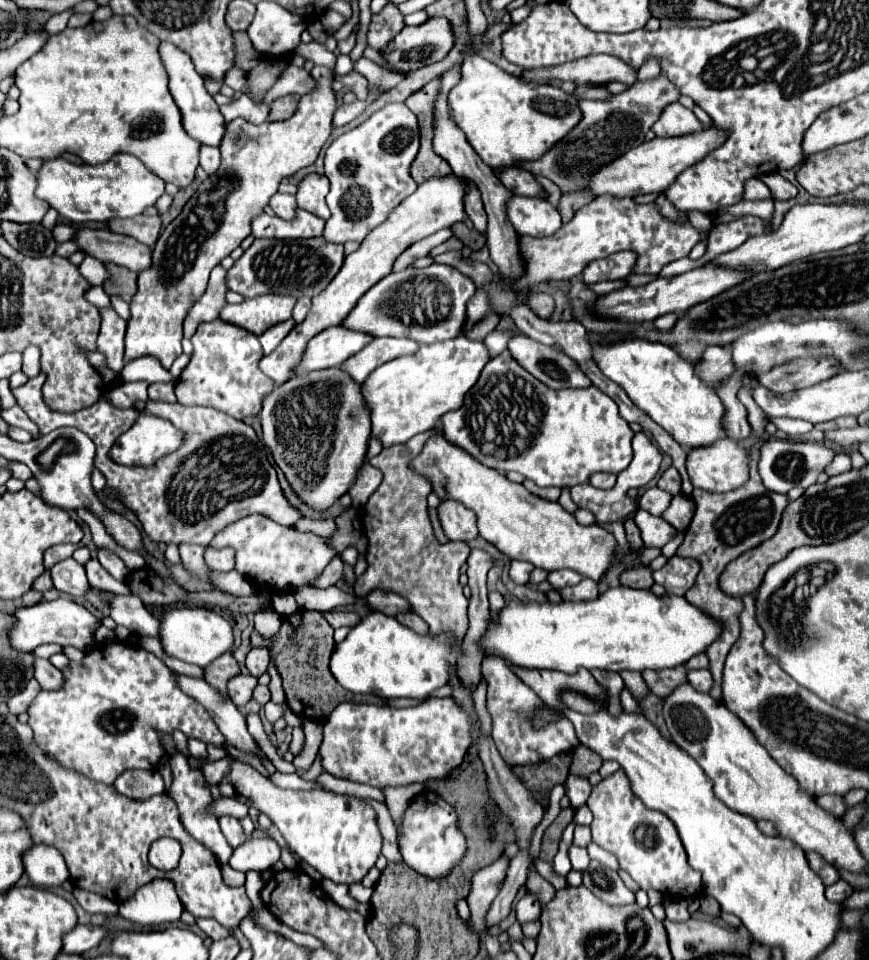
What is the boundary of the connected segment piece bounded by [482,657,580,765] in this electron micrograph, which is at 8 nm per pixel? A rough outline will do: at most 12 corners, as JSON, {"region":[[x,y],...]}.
{"region":[[502,657],[482,661],[492,739],[504,761],[528,765],[580,745],[560,717],[526,719],[544,703]]}

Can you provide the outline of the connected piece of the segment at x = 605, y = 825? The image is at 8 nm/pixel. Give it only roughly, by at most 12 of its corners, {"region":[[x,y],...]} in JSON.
{"region":[[622,769],[592,787],[592,841],[644,891],[700,895],[674,823]]}

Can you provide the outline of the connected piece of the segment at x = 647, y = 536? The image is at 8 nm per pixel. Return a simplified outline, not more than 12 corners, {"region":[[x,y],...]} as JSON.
{"region":[[636,511],[644,547],[660,549],[676,535],[662,517]]}

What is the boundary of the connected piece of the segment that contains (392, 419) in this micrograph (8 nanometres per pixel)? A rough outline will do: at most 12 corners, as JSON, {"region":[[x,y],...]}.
{"region":[[462,335],[360,385],[382,447],[456,411],[486,363]]}

